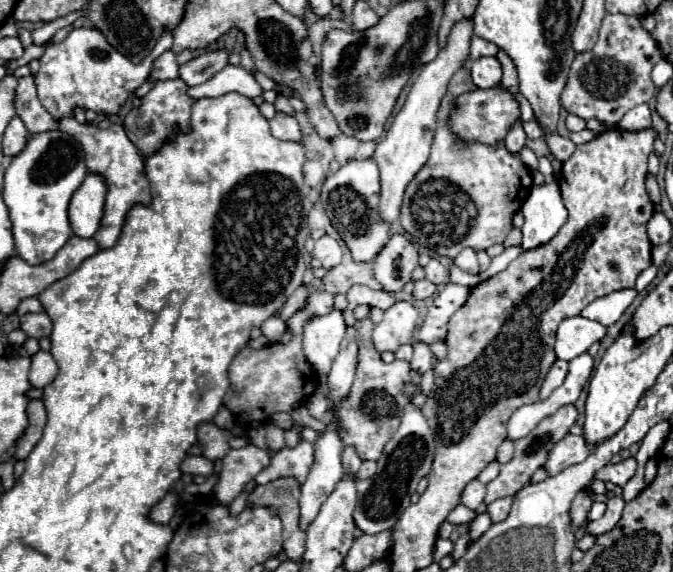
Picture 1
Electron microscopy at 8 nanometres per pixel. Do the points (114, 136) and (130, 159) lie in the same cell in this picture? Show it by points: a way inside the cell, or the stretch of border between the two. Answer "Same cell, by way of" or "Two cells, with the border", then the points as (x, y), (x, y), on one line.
Same cell, by way of (126, 146)

